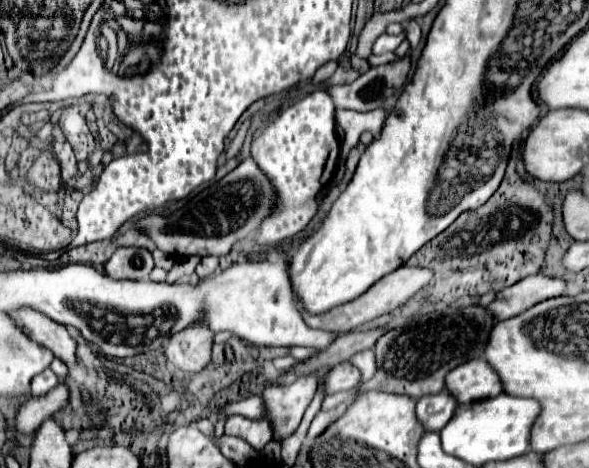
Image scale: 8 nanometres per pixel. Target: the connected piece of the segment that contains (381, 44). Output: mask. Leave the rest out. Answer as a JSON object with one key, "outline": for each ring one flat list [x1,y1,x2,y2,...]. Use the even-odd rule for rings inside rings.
{"outline":[[404,23,402,27,404,27,404,31,402,31,400,35,396,35,396,37,392,37,392,35,382,35,382,37,378,37,378,39,376,39,376,43,374,43,374,53,396,51,396,49,398,49,398,45,406,39,406,27,408,27,408,23]]}

